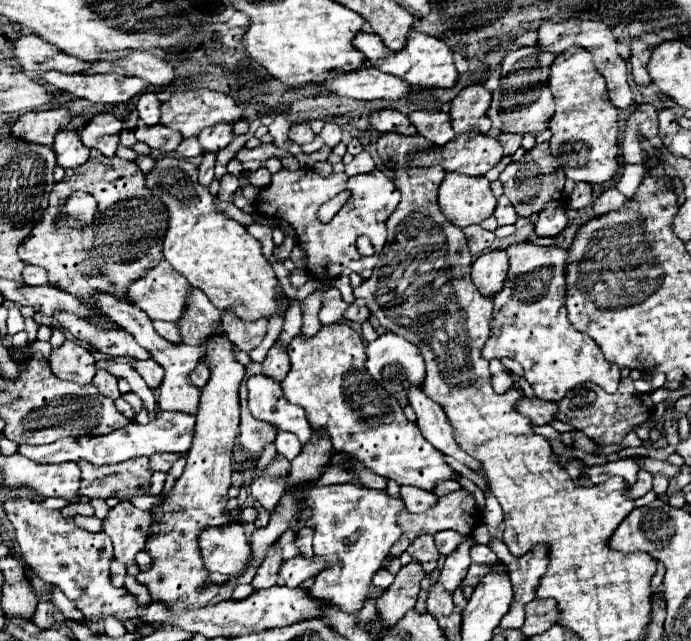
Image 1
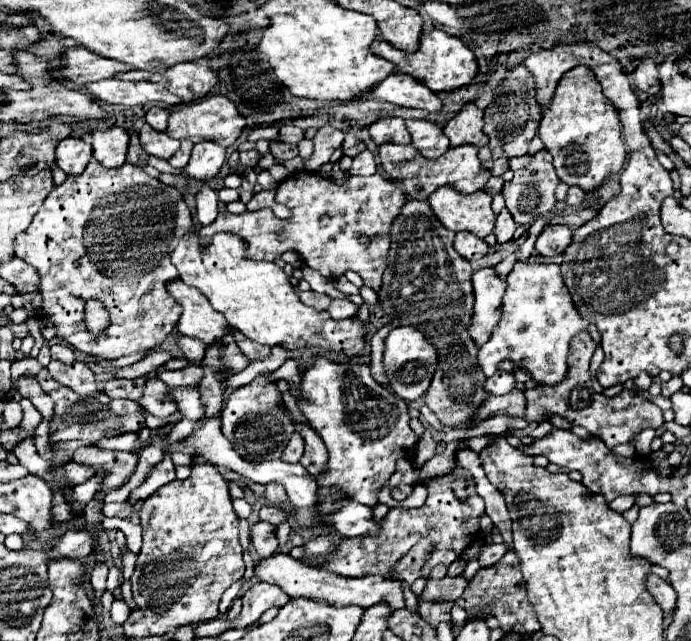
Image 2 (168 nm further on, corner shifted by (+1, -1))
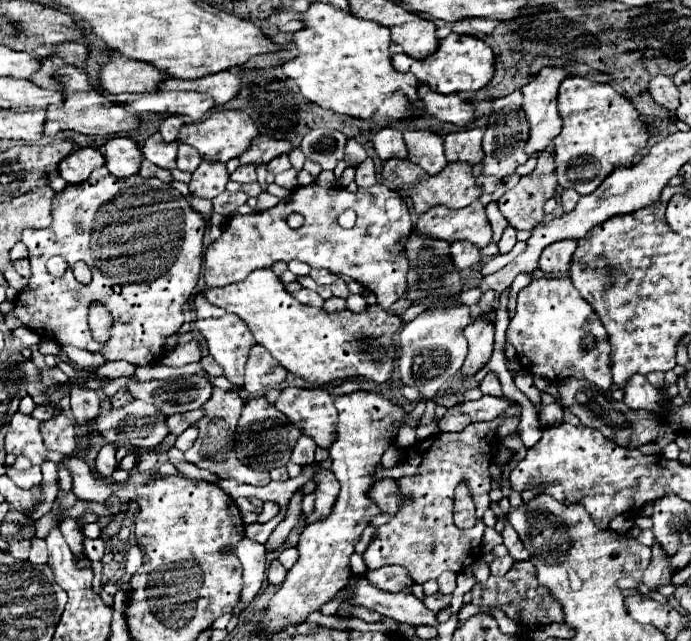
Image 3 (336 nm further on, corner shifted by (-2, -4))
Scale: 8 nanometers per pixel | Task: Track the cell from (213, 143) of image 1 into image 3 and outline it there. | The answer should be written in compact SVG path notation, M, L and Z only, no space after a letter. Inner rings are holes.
M202 159L198 169L192 173L190 181L190 193L206 199L214 199L218 193L224 191L228 183L228 171L226 165L220 161L208 161Z

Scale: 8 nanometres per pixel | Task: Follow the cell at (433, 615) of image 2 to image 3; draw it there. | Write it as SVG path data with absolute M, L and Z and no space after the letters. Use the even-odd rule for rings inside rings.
M436 593L436 595L432 595L432 597L424 597L424 605L426 605L430 611L434 611L434 613L446 609L446 607L450 605L450 601L452 601L452 595L444 595L444 593Z

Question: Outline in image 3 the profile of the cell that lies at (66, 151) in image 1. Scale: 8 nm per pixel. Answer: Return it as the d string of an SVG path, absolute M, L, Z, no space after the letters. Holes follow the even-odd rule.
M82 147L82 149L76 149L74 153L70 153L68 157L64 157L60 161L58 171L66 183L82 183L88 179L88 175L96 167L102 167L102 165L104 165L104 157L98 149Z

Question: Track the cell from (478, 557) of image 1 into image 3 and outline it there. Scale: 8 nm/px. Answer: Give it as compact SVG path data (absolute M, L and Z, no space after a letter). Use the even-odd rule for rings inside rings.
M510 555L494 559L494 561L490 563L490 575L504 575L504 573L512 567L512 563L514 563L514 559L512 559Z

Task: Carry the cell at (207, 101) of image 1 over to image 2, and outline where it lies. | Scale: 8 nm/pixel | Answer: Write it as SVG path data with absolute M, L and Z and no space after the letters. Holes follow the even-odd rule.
M209 96L201 102L193 102L193 104L183 104L183 106L177 106L171 116L169 116L169 128L167 128L167 136L171 138L177 138L177 140L191 140L193 144L201 142L201 140L213 140L213 142L219 142L223 148L229 148L237 138L239 134L243 132L243 128L247 126L245 118L237 112L235 104L225 98L225 96Z

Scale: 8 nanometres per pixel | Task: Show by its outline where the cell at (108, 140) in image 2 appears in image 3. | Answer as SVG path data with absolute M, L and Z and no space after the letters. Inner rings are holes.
M114 137L104 145L104 159L106 169L114 177L130 177L138 173L142 153L130 137Z

